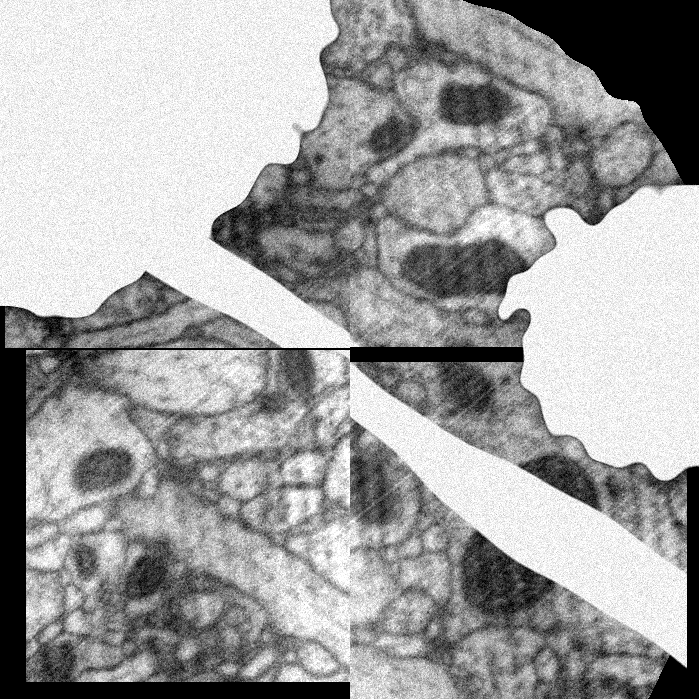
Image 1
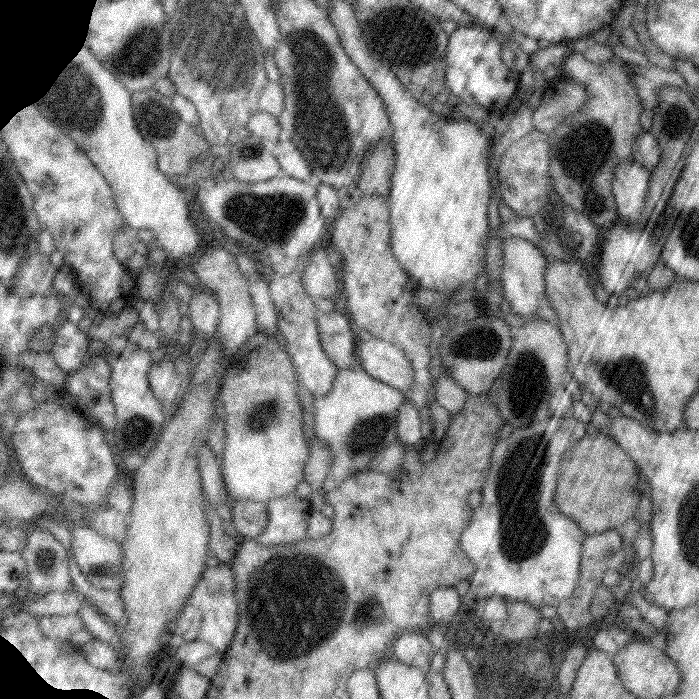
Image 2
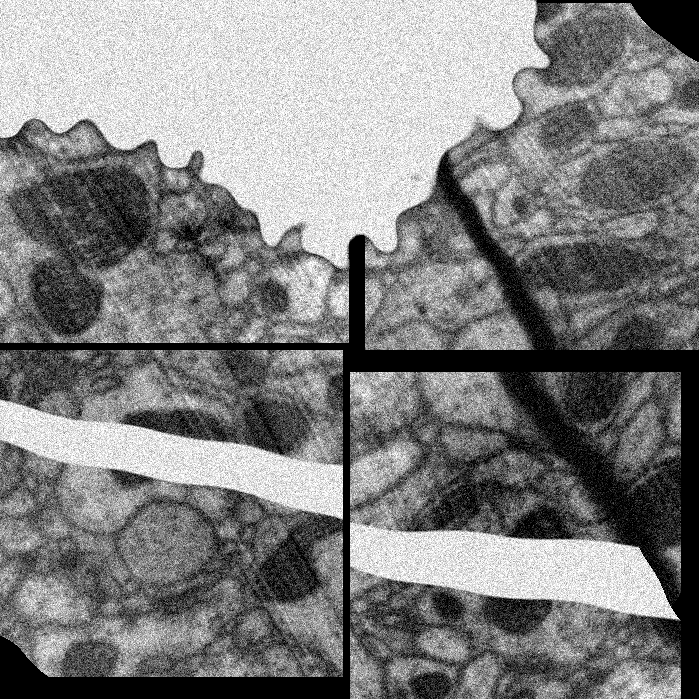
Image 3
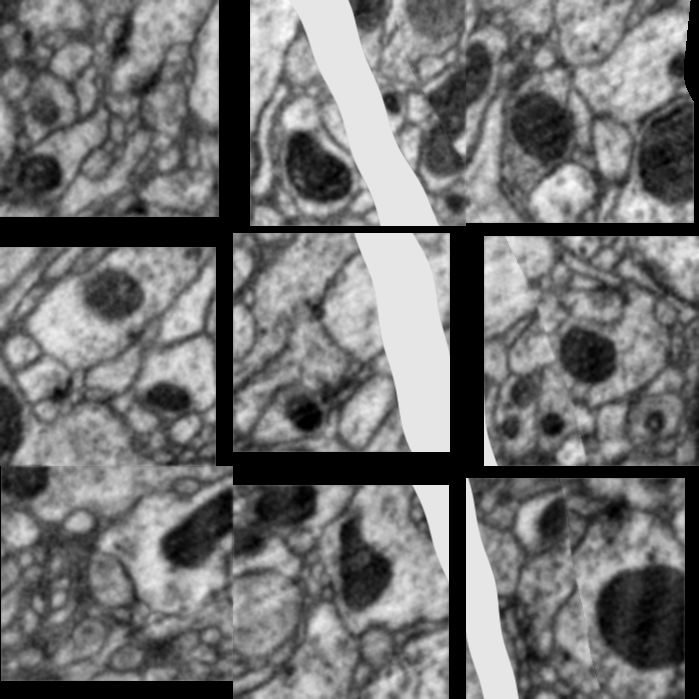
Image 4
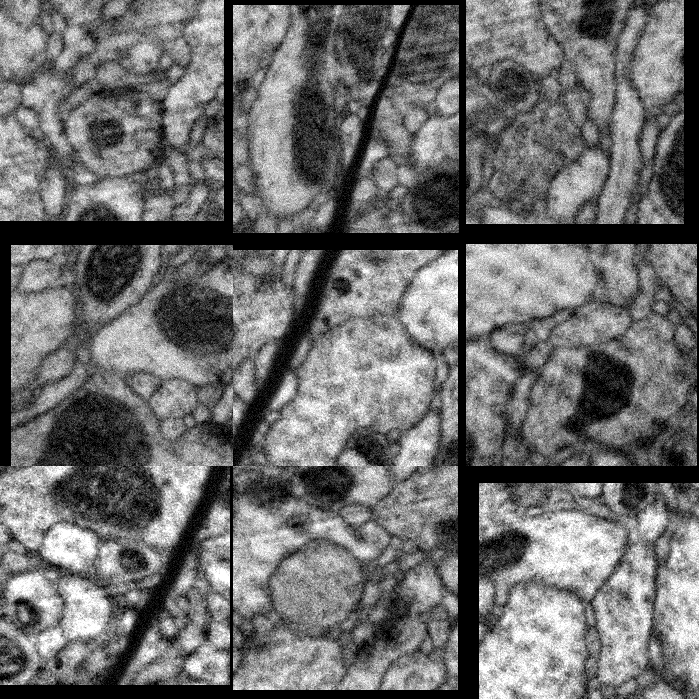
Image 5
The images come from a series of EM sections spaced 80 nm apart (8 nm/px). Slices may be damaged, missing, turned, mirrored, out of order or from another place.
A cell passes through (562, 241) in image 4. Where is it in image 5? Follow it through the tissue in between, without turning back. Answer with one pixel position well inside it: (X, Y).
(580, 183)

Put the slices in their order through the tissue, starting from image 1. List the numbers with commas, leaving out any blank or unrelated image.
1, 2, 4, 3, 5

